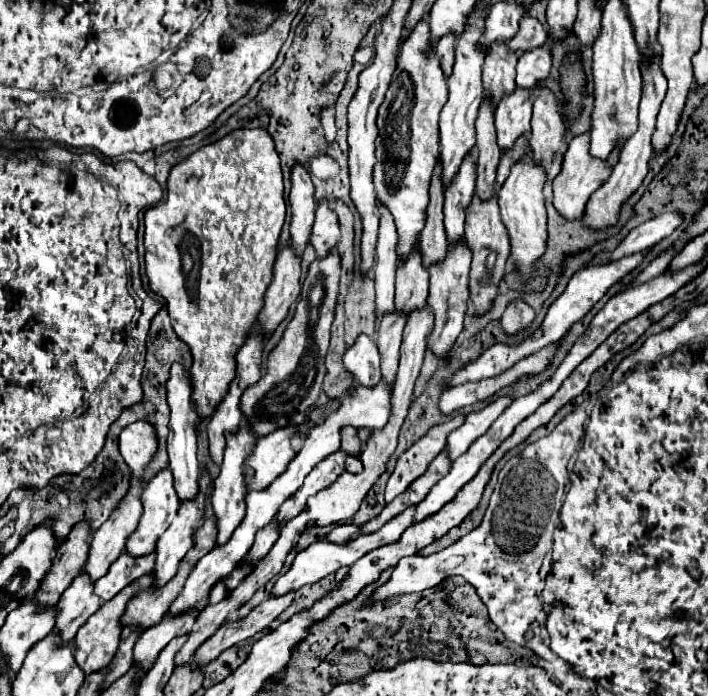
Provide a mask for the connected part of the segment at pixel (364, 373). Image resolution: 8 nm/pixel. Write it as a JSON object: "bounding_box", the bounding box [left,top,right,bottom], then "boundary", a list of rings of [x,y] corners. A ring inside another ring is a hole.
{"bounding_box":[344,335,380,387],"boundary":[[[360,335],[344,353],[344,367],[358,385],[374,387],[380,383],[380,353],[368,335]]]}

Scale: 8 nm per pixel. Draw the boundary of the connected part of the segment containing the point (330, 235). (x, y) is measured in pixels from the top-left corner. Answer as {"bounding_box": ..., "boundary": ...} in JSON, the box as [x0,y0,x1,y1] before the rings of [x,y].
{"bounding_box":[310,201,340,259],"boundary":[[[322,201],[316,207],[316,221],[314,221],[312,237],[310,237],[310,243],[316,251],[316,259],[324,259],[326,255],[330,255],[330,251],[334,251],[338,243],[338,237],[340,237],[338,217],[336,213],[330,211],[328,201]]]}

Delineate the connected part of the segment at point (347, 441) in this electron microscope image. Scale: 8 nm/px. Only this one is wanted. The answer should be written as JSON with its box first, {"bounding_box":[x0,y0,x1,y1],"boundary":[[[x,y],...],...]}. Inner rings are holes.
{"bounding_box":[340,427,362,457],"boundary":[[[344,427],[342,429],[342,447],[340,447],[346,455],[354,455],[358,457],[360,455],[360,449],[362,449],[362,441],[358,437],[358,431],[354,427]]]}

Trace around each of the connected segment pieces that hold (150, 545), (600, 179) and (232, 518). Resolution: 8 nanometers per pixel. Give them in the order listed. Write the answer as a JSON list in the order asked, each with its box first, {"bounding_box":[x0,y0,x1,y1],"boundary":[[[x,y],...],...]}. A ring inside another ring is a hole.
[{"bounding_box":[126,469,180,557],"boundary":[[[170,469],[160,471],[142,491],[142,517],[136,531],[126,541],[126,555],[142,557],[154,551],[158,537],[168,529],[178,515],[180,501],[174,491],[174,481]]]},{"bounding_box":[552,133,620,221],"boundary":[[[588,133],[570,139],[570,149],[564,155],[562,173],[552,181],[552,189],[554,189],[554,201],[552,203],[554,203],[556,211],[564,219],[568,219],[568,221],[580,219],[584,215],[584,209],[586,209],[586,203],[588,203],[590,195],[598,187],[602,187],[602,183],[608,179],[614,163],[618,163],[618,153],[620,151],[614,151],[614,153],[610,153],[610,157],[606,161],[600,161],[600,159],[592,159],[590,153],[588,153],[588,149],[590,149],[590,137],[588,137]]]},{"bounding_box":[212,421,258,545],"boundary":[[[246,421],[240,425],[240,431],[236,435],[228,435],[228,445],[226,445],[226,451],[224,451],[224,463],[220,467],[220,475],[218,479],[214,481],[214,493],[212,493],[212,509],[214,509],[214,517],[216,517],[216,529],[218,529],[218,535],[216,535],[216,545],[222,545],[222,543],[228,543],[230,541],[230,535],[232,531],[240,525],[240,521],[244,519],[246,515],[246,483],[244,483],[244,473],[252,475],[254,471],[250,467],[244,465],[246,457],[252,453],[254,445],[258,439],[254,439],[252,431],[246,427]]]}]

